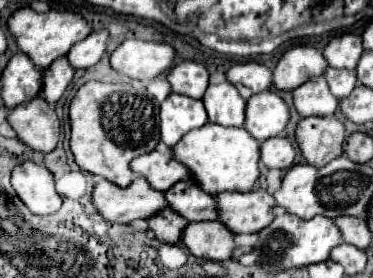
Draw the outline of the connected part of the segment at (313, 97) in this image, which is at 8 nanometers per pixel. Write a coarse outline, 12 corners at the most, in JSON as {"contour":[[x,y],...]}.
{"contour":[[323,76],[293,90],[293,104],[305,116],[331,116],[339,100]]}

